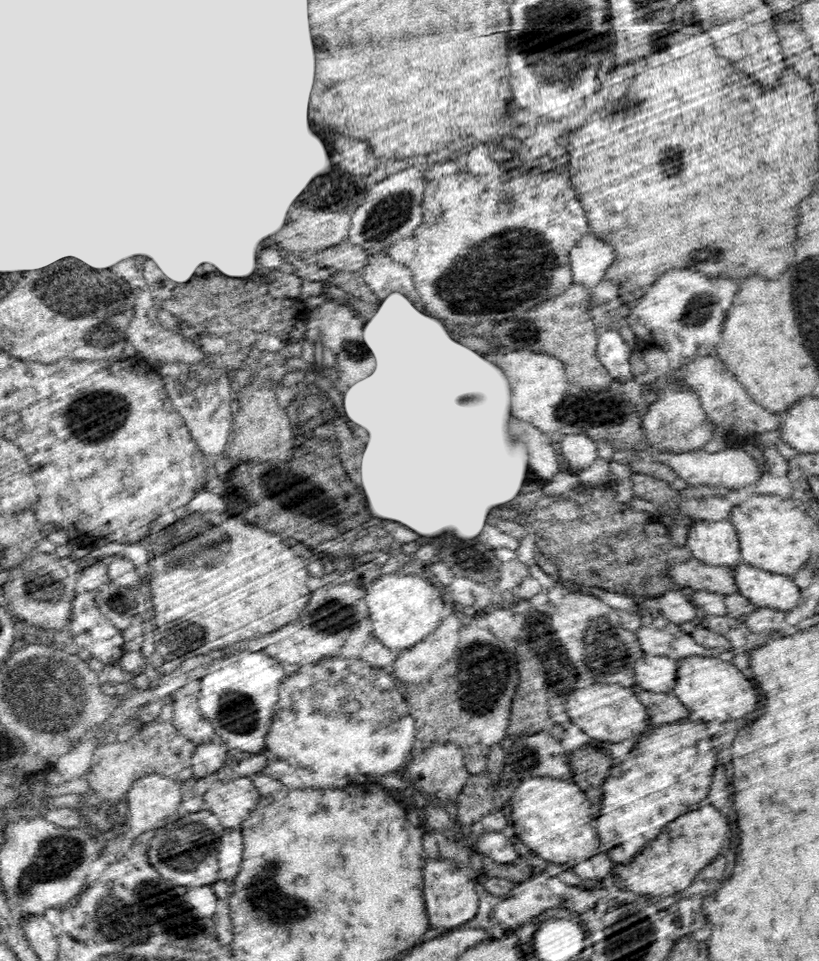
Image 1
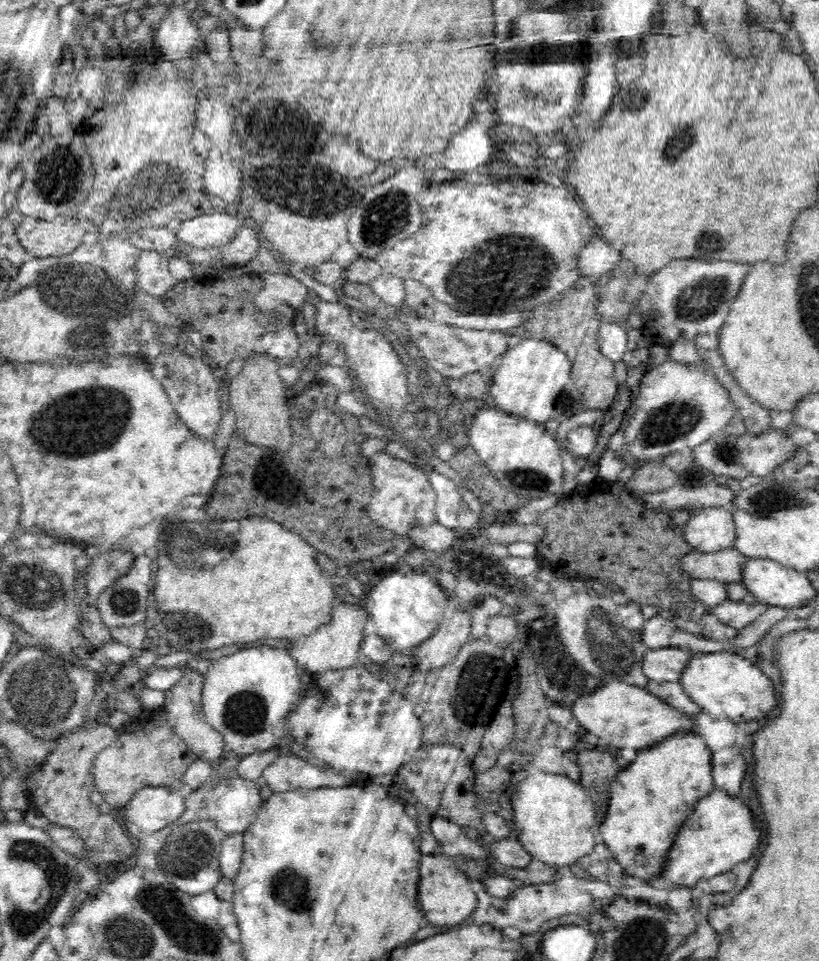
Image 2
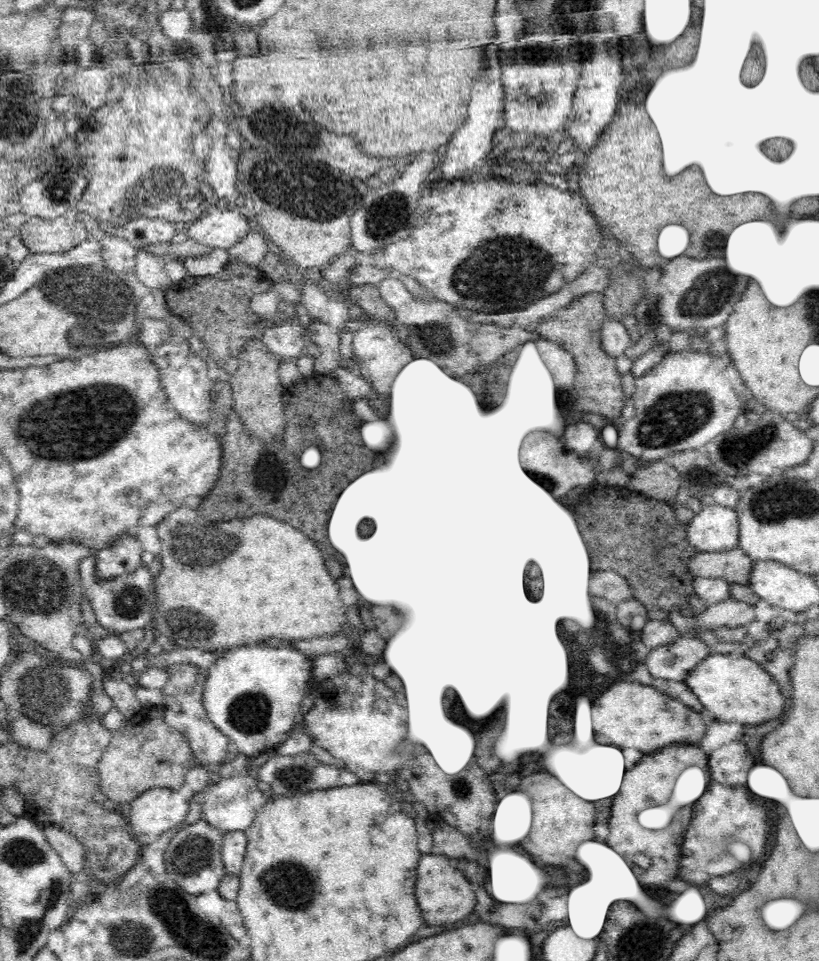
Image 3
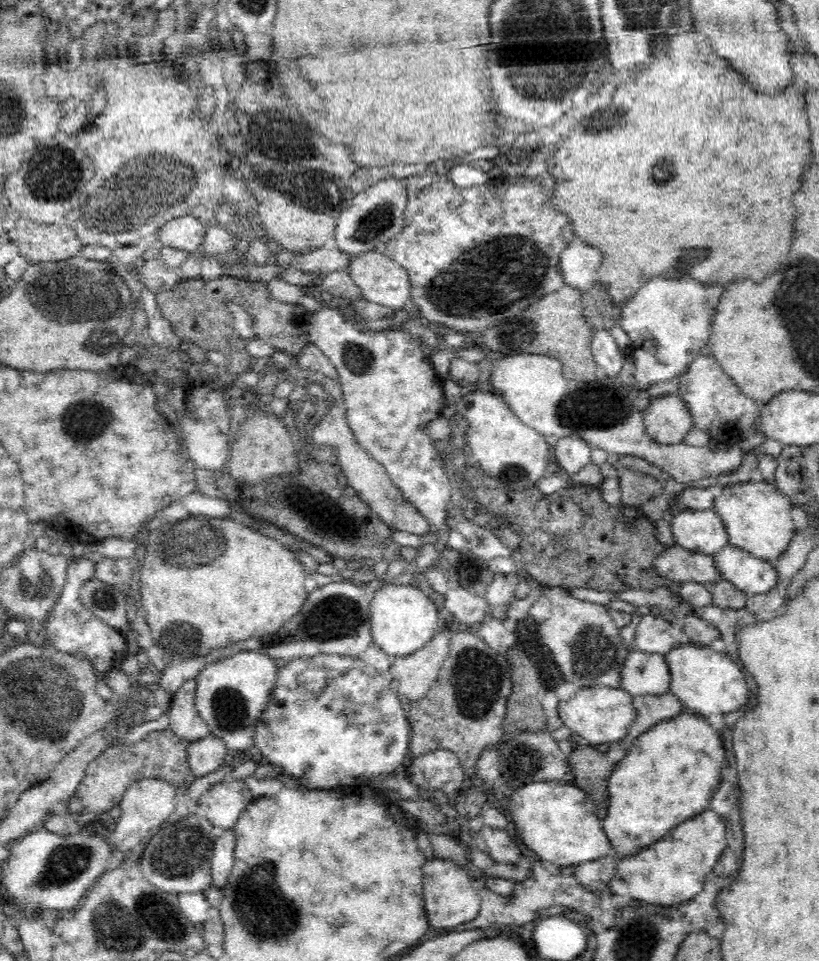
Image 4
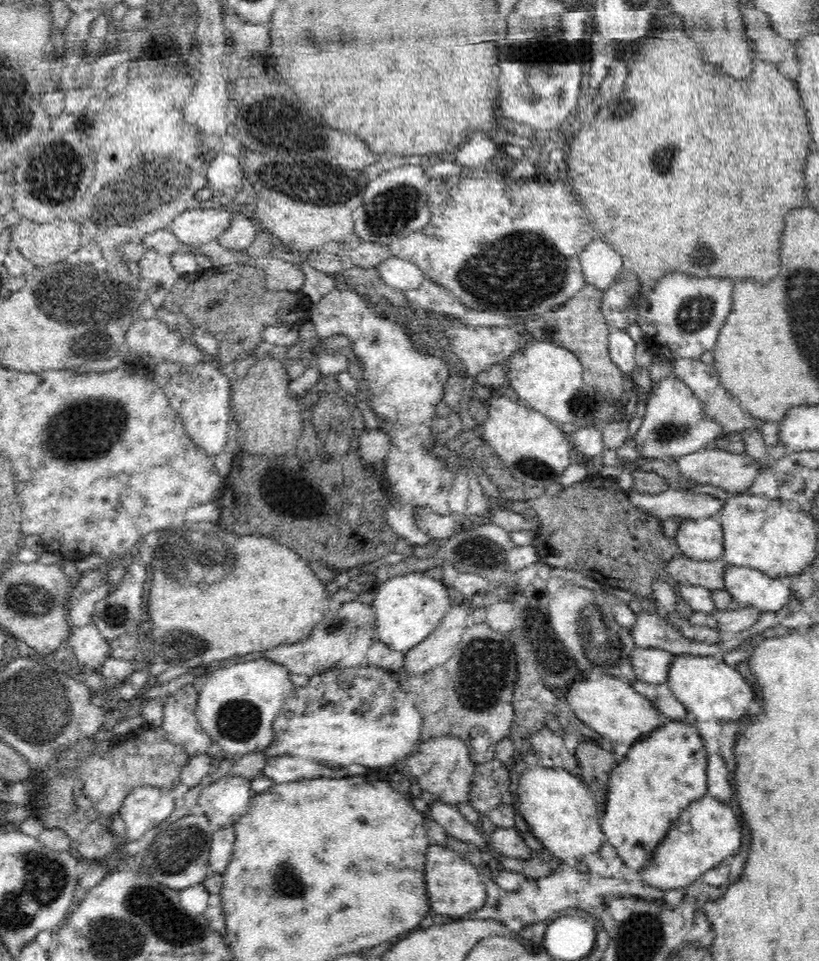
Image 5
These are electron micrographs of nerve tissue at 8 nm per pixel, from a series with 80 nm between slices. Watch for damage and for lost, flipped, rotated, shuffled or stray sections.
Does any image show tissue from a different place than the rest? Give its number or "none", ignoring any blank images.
none

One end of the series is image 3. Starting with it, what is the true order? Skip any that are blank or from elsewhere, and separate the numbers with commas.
3, 2, 5, 1, 4

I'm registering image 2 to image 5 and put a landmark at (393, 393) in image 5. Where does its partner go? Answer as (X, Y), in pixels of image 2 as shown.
(378, 404)

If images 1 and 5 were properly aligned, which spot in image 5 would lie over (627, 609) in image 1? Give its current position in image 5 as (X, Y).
(614, 601)

